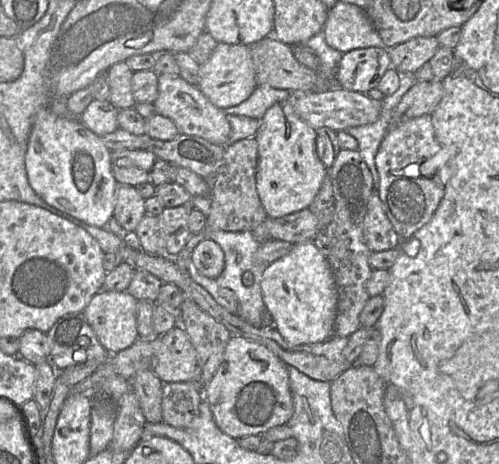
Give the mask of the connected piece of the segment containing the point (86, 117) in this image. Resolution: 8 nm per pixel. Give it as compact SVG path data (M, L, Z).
M92 100L81 113L80 122L91 132L101 137L117 130L118 109L108 100Z

